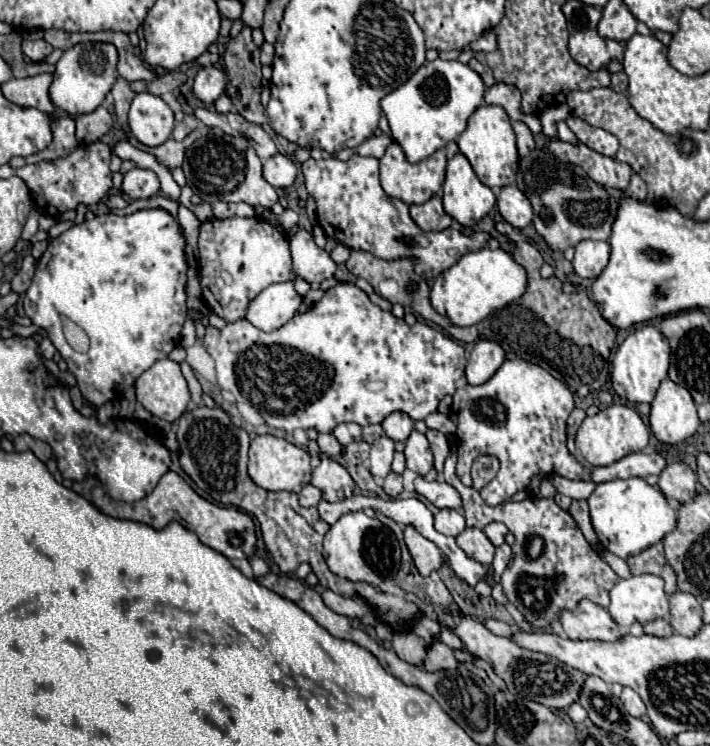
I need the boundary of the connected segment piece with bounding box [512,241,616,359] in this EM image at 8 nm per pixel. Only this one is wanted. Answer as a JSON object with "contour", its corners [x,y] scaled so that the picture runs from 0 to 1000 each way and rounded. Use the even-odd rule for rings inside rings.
{"contour":[[[741,323],[727,326],[721,347],[727,353],[732,353],[744,366],[741,395],[735,401],[730,401],[730,406],[738,406],[741,414],[746,414],[766,433],[772,433],[772,438],[777,438],[789,452],[797,452],[800,457],[806,457],[814,465],[834,465],[848,481],[856,481],[865,468],[865,460],[868,460],[868,441],[845,422],[842,412],[828,401],[828,395],[823,390],[797,395],[797,393],[792,393],[792,377],[786,377],[783,371],[763,374],[761,371],[763,342],[758,339],[755,331],[749,331]],[[746,409],[752,409],[752,412],[746,412]]]}

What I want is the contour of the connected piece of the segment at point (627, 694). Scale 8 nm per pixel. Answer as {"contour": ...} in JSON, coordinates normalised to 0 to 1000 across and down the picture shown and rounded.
{"contour":[[[879,921],[879,926],[876,926],[873,937],[876,937],[876,942],[879,942],[882,953],[885,953],[890,961],[904,961],[904,958],[910,956],[910,948],[907,948],[907,942],[904,942],[901,932],[899,932],[893,924],[887,924],[887,921]]]}

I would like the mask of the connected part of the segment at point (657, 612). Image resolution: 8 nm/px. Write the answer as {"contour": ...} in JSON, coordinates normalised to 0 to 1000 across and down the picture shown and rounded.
{"contour":[[[887,771],[885,776],[873,776],[859,792],[859,811],[854,814],[859,827],[873,840],[887,840],[893,832],[910,835],[924,827],[941,827],[941,798],[935,795],[935,779],[927,771]]]}

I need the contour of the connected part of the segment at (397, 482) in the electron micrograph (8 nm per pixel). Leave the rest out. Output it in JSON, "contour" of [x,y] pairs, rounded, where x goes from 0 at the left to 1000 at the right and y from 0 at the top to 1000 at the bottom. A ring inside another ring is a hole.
{"contour":[[[546,634],[541,642],[538,655],[549,664],[549,666],[561,666],[566,661],[566,637],[561,634]]]}

